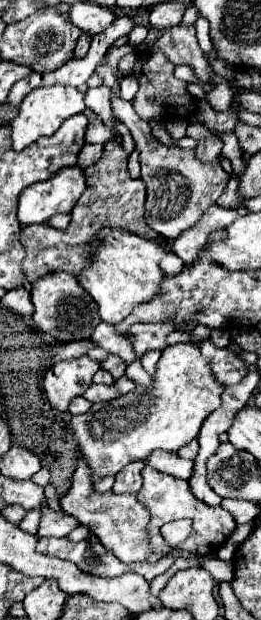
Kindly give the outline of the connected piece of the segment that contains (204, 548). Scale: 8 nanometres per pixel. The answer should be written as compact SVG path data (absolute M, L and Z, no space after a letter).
M145 466L145 470L141 474L143 474L143 486L137 492L137 500L143 502L143 506L149 510L149 516L151 516L149 526L147 526L147 530L149 530L149 542L151 542L151 552L153 554L169 554L169 552L173 552L173 546L169 546L163 540L163 536L161 536L159 530L167 522L189 518L189 520L193 520L193 532L191 532L191 536L185 542L181 542L177 546L177 550L185 550L185 552L191 552L191 554L197 554L197 556L217 554L217 550L223 546L223 542L229 538L229 534L237 526L235 520L233 520L233 516L227 510L223 510L221 506L213 508L213 506L207 506L201 500L197 500L191 494L189 484L185 480L179 480L175 476L167 476L163 472L157 472L151 466Z

